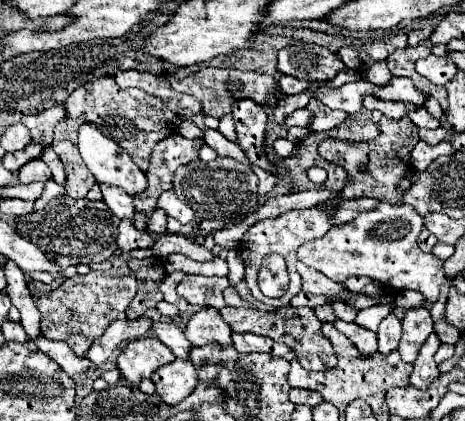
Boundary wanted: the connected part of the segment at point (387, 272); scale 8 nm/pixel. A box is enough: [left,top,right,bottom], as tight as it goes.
[298,203,446,305]

